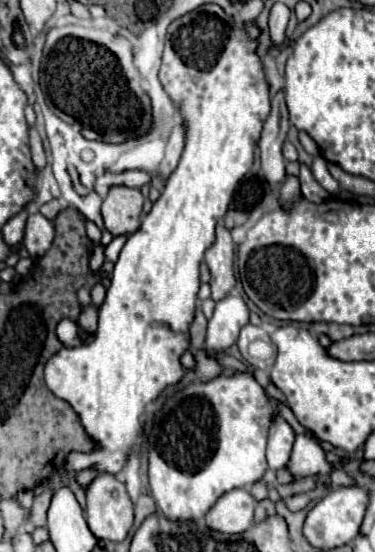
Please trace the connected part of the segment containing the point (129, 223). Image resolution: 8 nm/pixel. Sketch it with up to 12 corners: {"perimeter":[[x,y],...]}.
{"perimeter":[[110,187],[102,217],[112,235],[134,233],[144,197],[140,189]]}

